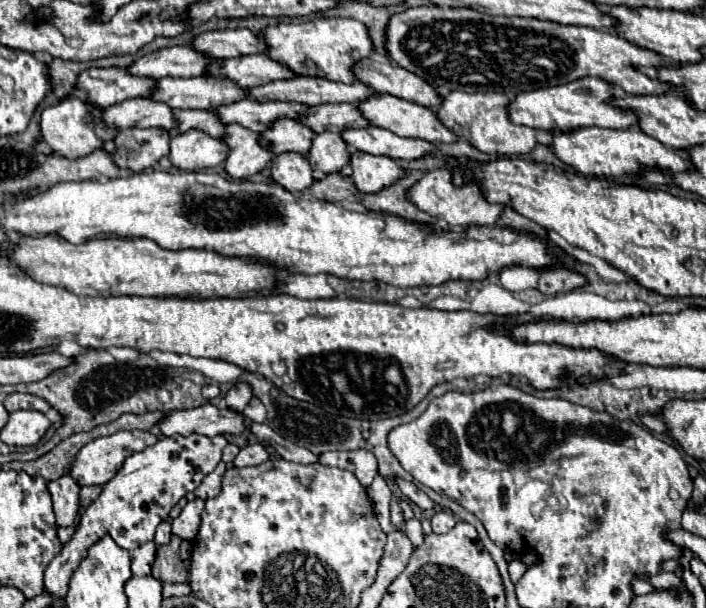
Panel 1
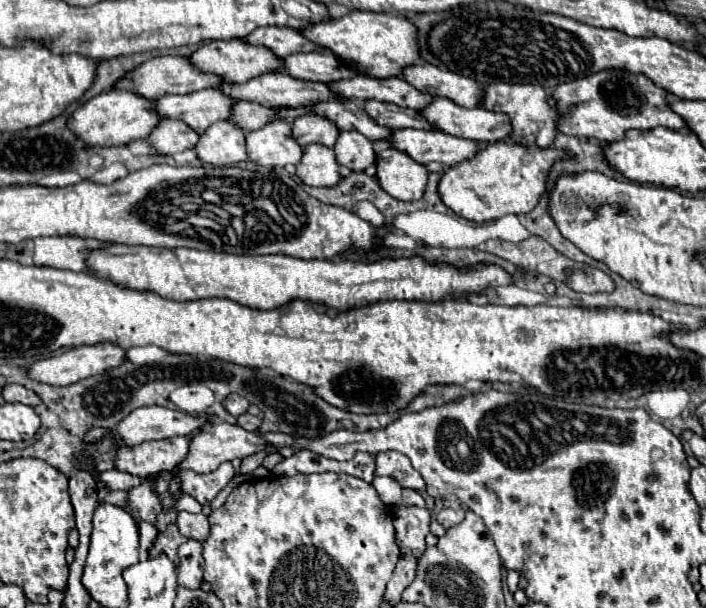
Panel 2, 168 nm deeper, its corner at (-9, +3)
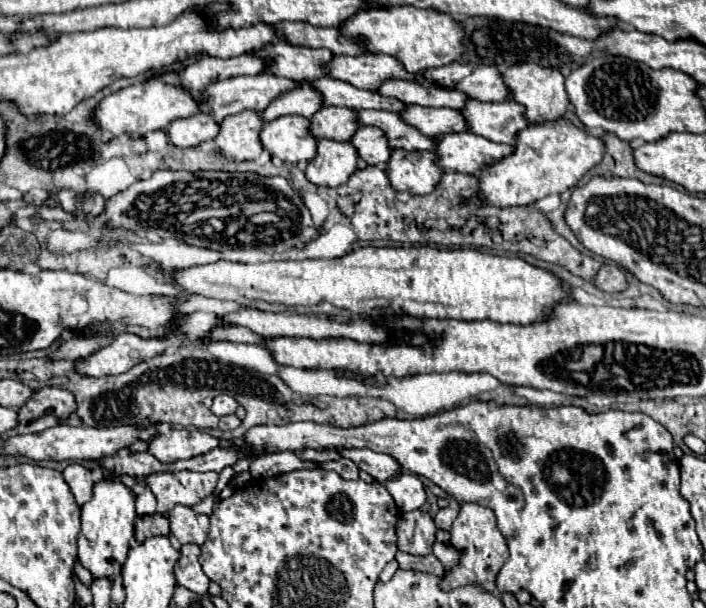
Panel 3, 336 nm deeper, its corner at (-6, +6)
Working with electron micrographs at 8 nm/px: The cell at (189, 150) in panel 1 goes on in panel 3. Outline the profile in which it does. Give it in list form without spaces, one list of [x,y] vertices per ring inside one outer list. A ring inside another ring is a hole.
[[[244,110],[224,118],[214,140],[228,160],[256,160],[264,150],[260,142],[262,126],[264,120],[260,112]]]

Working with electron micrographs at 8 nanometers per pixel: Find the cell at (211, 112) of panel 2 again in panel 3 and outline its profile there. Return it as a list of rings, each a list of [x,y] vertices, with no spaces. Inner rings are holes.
[[[254,74],[238,76],[234,80],[220,80],[204,90],[210,102],[210,114],[214,120],[222,122],[226,116],[238,114],[246,108],[264,110],[282,92],[294,90],[298,84],[294,80],[276,74]]]

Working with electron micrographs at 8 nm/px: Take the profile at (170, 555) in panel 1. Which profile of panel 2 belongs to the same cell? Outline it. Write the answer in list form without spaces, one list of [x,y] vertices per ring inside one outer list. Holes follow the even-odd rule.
[[[169,525],[163,533],[157,535],[155,545],[149,551],[149,557],[159,557],[159,555],[167,555],[175,565],[179,563],[177,559],[177,549],[179,545],[183,545],[187,541],[187,537],[183,537],[177,529],[177,525]]]

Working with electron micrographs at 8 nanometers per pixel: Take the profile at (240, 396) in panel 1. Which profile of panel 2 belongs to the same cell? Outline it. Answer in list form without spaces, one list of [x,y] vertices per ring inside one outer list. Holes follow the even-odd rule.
[[[237,393],[229,395],[229,397],[227,397],[227,401],[225,401],[225,409],[227,409],[233,417],[239,417],[241,413],[245,413],[245,411],[247,411],[247,407],[249,407],[249,401],[247,401],[245,397],[237,395]]]

